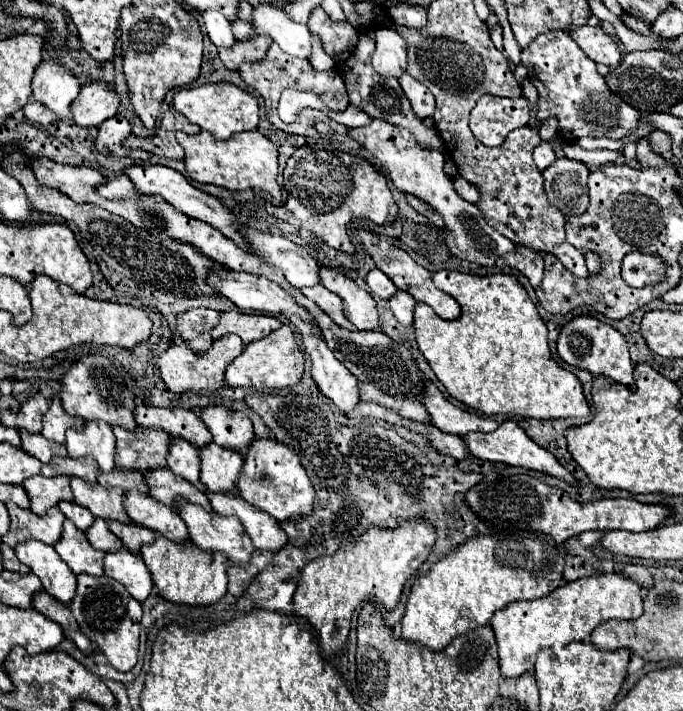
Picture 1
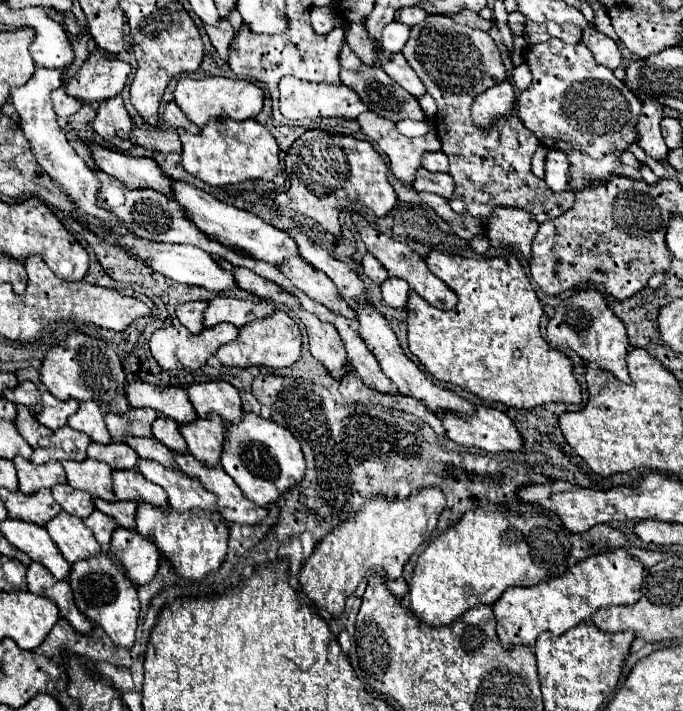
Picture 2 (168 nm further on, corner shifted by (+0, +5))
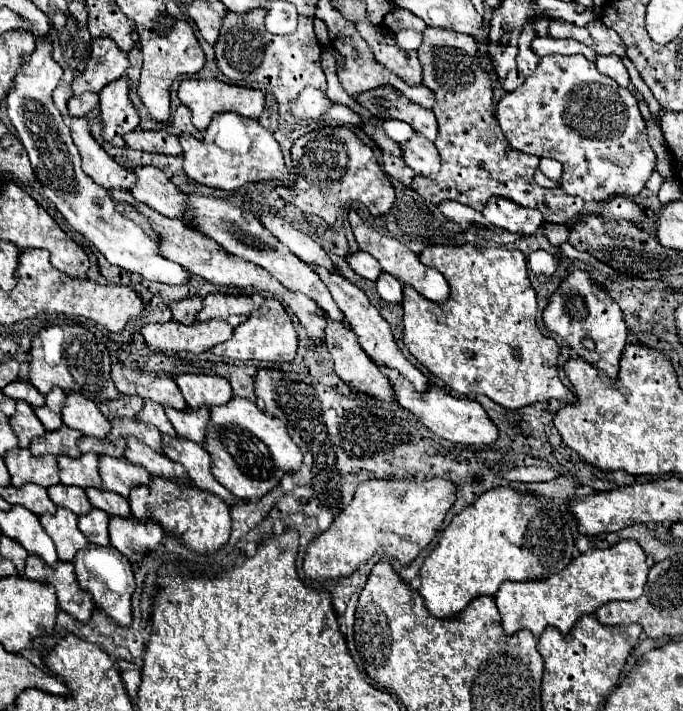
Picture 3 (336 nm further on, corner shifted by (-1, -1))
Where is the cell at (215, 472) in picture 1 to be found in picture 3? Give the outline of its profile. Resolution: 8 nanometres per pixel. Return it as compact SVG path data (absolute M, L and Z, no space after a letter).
M166 408L166 414L168 414L168 420L172 422L172 426L180 438L192 440L196 444L204 444L206 426L210 422L210 410L208 408L202 408L202 410L190 410L188 408L184 412L178 412L174 408Z

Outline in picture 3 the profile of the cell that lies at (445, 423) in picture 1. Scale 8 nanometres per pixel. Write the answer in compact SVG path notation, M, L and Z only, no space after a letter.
M314 268L314 270L318 272L318 276L322 278L322 282L324 282L324 284L328 286L328 290L332 292L334 302L336 302L338 308L344 312L344 316L346 316L352 332L354 332L356 338L358 338L358 344L366 350L366 354L368 354L374 362L384 364L386 368L398 370L406 380L412 382L412 386L414 386L418 392L422 392L422 394L428 392L430 380L428 380L416 366L412 366L412 364L404 358L404 354L402 354L400 348L396 346L396 340L394 340L392 330L390 330L390 324L378 314L378 310L370 304L370 300L366 298L366 294L364 294L358 286L354 286L352 282L348 282L346 278L342 278L342 276L336 274L336 272L328 272L328 270L322 270L322 268Z

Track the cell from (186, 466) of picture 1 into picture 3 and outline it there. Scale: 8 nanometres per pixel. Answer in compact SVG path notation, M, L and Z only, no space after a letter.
M146 402L144 408L142 408L142 414L138 414L138 420L156 426L160 430L160 434L176 438L174 428L170 426L170 420L168 420L168 416L164 412L164 406L158 406L156 402Z

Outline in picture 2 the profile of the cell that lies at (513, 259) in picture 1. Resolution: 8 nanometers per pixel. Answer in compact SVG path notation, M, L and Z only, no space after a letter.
M497 208L489 218L491 246L513 246L531 258L531 240L537 234L537 220L521 208Z

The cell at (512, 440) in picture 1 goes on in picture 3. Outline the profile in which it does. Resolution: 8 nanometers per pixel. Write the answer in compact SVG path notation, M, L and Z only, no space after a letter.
M382 366L382 372L390 378L390 382L394 382L394 392L398 394L396 400L400 402L400 406L406 406L406 410L410 410L428 430L432 430L440 438L464 446L492 446L498 440L498 428L488 418L480 402L470 398L454 398L436 384L430 388L430 392L418 394L414 386L410 386L410 382L406 382L406 378L402 378L400 374L394 374L394 370L386 370L386 366Z

